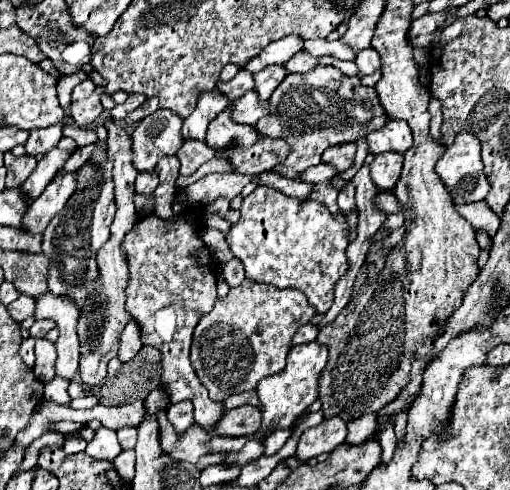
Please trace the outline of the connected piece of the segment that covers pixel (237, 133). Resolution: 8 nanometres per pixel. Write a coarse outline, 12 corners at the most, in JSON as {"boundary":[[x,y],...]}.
{"boundary":[[231,106],[209,124],[205,144],[217,152],[249,148],[255,126],[235,124]]}

